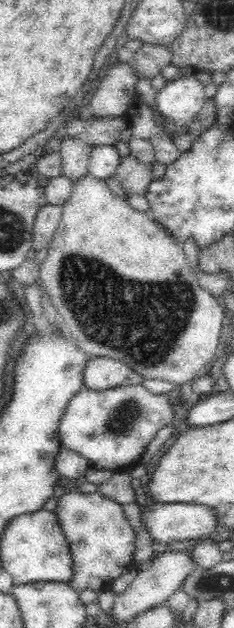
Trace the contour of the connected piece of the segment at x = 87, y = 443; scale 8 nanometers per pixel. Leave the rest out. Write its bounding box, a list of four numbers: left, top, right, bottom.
[58,384,176,474]

